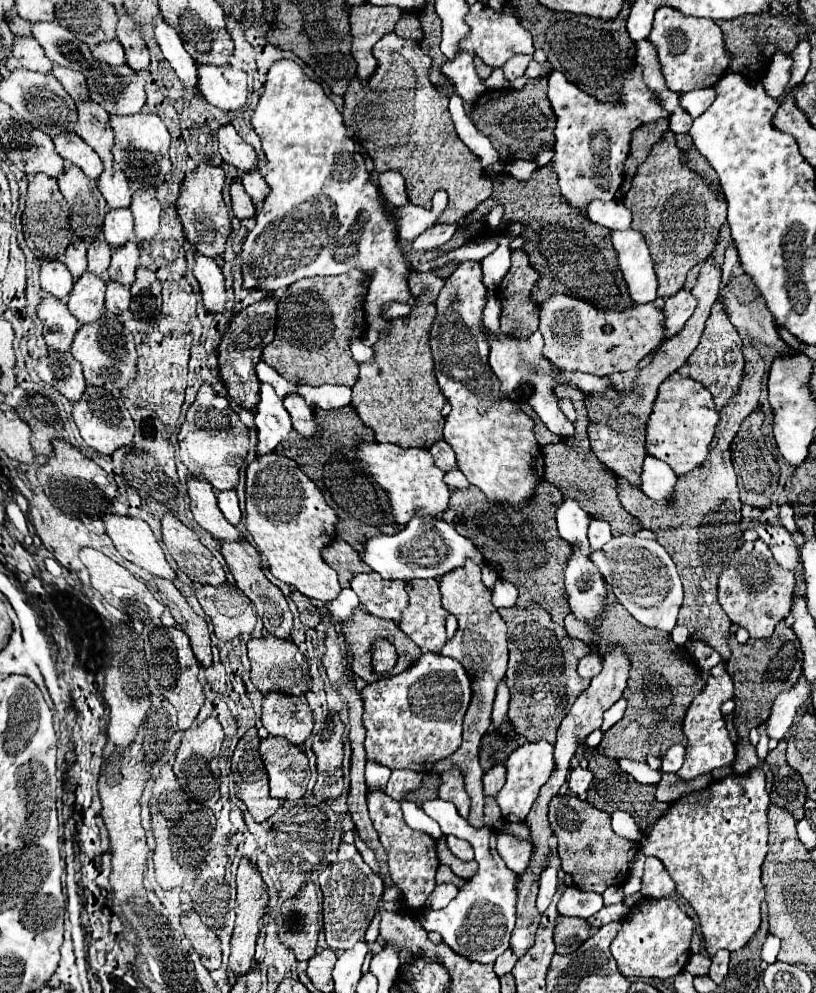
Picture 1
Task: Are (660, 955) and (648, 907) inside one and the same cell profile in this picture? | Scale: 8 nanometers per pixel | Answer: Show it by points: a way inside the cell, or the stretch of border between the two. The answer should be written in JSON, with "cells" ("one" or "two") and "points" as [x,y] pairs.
{"cells":"one","points":[[656,929]]}

